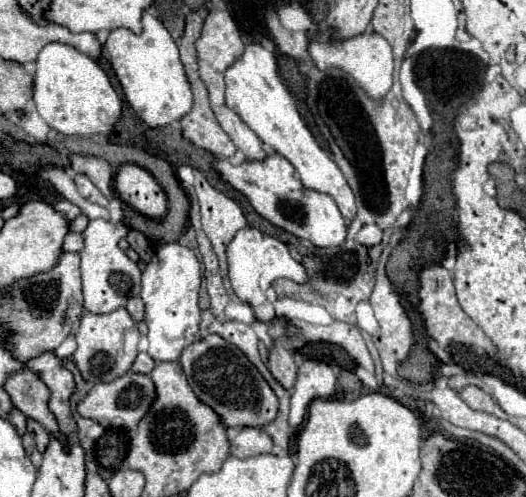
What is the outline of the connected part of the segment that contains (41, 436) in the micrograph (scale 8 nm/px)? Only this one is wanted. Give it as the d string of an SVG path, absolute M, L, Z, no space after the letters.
M27 418L27 432L33 434L39 452L43 452L43 450L47 448L47 442L49 442L49 434L47 434L47 430L45 430L39 422L35 422L33 418Z

